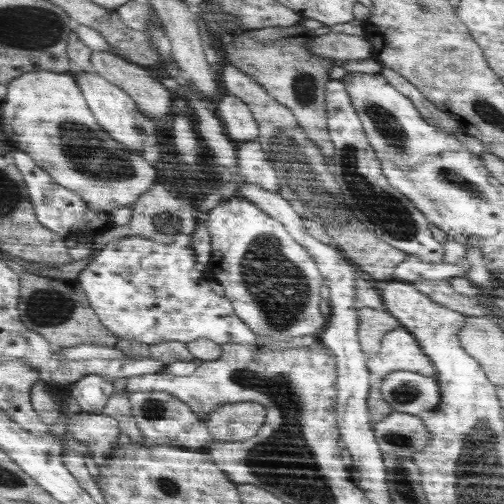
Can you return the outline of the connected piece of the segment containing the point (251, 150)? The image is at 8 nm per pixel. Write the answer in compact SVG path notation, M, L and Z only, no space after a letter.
M258 139L239 143L237 146L237 173L228 177L230 177L229 183L219 190L222 196L238 197L241 178L245 178L245 182L250 184L257 184L268 192L283 191L279 172L265 155Z

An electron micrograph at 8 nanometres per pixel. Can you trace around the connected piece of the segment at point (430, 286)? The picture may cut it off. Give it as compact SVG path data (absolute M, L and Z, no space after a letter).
M447 279L444 280L419 280L413 283L413 285L422 294L425 294L432 300L444 306L444 308L450 308L465 317L487 317L488 307L492 307L490 302L476 302L476 300L470 300L463 294L455 291L452 285Z

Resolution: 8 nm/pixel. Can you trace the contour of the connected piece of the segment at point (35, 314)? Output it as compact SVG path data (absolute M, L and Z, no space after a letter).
M20 274L20 292L17 304L24 326L46 338L51 348L69 348L79 345L112 347L120 340L110 333L96 312L89 306L85 292L76 280L60 280L35 274Z

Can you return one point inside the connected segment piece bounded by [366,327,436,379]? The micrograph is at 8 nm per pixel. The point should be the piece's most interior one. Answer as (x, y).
(400, 350)

